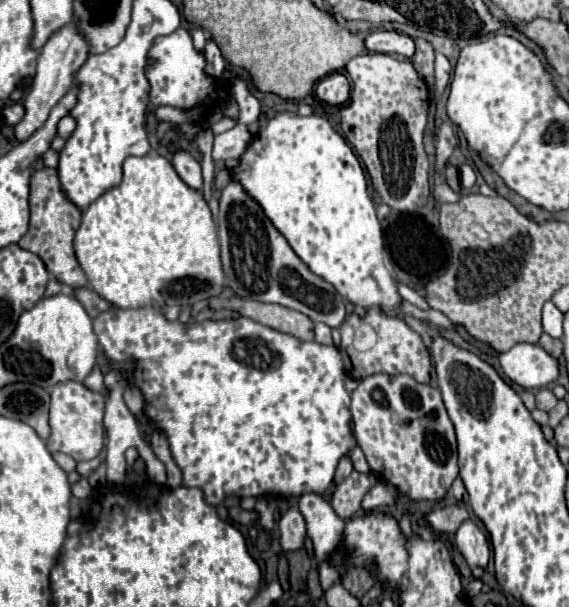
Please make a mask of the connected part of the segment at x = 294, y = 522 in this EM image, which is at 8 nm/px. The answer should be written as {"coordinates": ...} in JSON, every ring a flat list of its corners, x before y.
{"coordinates":[[296,507,288,509,282,515,278,527,280,527,280,545,284,551,296,551,302,547,306,539,306,523]]}

